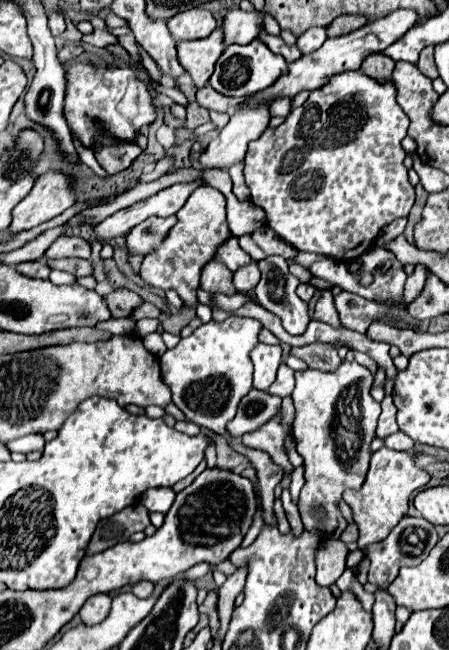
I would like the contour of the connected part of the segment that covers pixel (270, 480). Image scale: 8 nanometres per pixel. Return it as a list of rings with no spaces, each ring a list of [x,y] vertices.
[[[230,439],[230,445],[240,451],[242,455],[246,455],[250,459],[250,463],[256,467],[258,471],[258,489],[260,489],[260,501],[262,501],[262,511],[264,517],[268,517],[268,513],[272,511],[272,501],[275,500],[274,487],[282,481],[284,477],[284,469],[280,465],[276,465],[268,453],[264,451],[252,451],[252,449],[244,449],[240,443],[236,443],[234,439]]]

